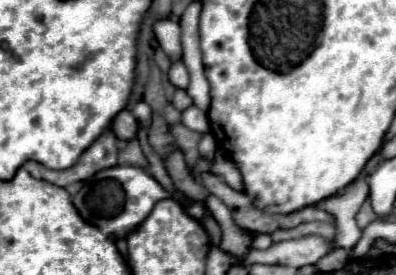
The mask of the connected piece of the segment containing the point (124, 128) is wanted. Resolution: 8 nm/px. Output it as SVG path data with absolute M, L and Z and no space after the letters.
M123 109L115 115L115 119L111 121L111 131L119 137L119 139L133 139L137 135L137 129L139 129L139 123L137 119L133 117L133 113L129 109Z

